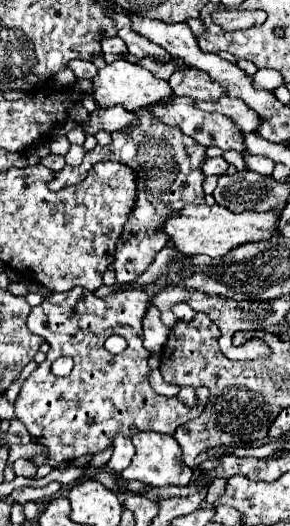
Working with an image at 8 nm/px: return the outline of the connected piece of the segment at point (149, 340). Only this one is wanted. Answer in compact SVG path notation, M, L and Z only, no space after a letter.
M150 306L144 318L144 348L152 354L158 354L168 338L168 328L160 322L160 310Z

